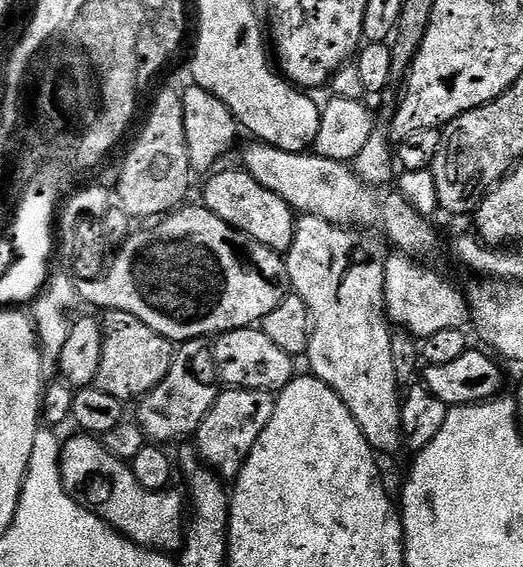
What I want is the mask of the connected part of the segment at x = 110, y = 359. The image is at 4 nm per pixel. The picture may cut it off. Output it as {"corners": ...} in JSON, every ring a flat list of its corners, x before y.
{"corners":[[108,310,103,313,104,345,102,362,98,366,95,387,123,402,139,401,154,386,158,386,170,374,174,355,173,341,150,330,142,318,134,318,129,312]]}

